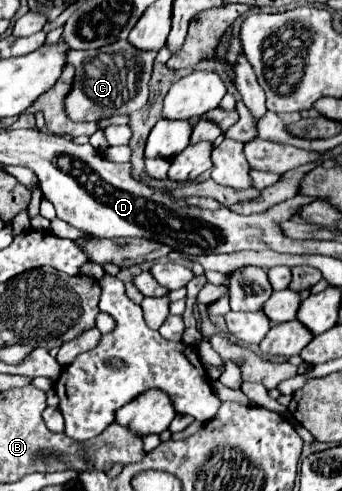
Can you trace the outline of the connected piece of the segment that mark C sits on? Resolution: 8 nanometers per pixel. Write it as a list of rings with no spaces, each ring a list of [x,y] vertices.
[[[127,40],[121,42],[113,42],[109,46],[103,46],[99,50],[93,52],[83,52],[83,50],[69,50],[67,54],[67,62],[75,66],[75,80],[71,86],[71,92],[65,96],[65,114],[71,120],[77,122],[95,122],[99,118],[107,118],[107,116],[115,116],[115,114],[131,114],[139,108],[145,106],[147,96],[149,96],[149,88],[147,82],[151,78],[151,68],[153,68],[153,52],[141,52],[137,48],[133,48]]]

